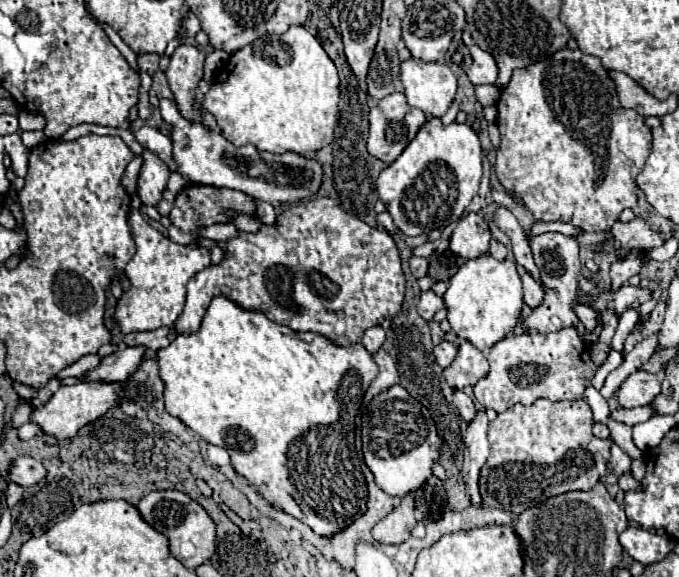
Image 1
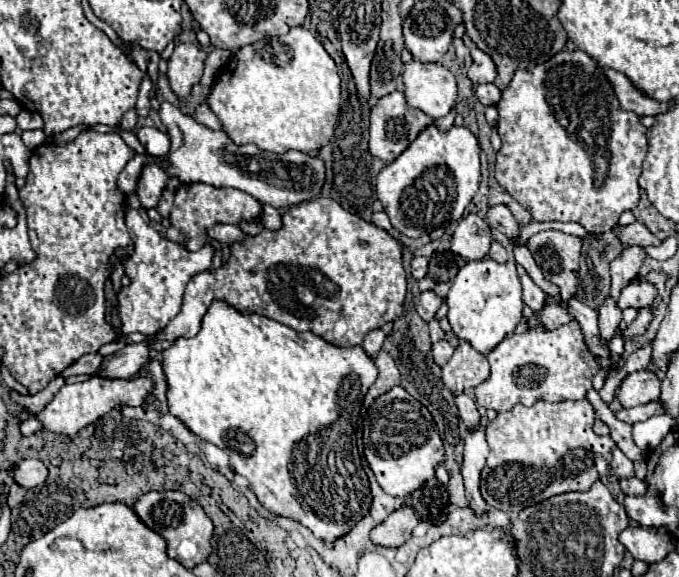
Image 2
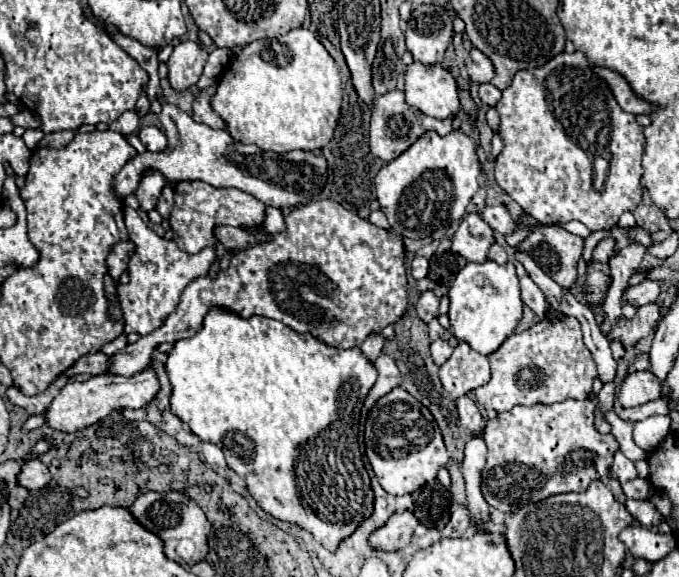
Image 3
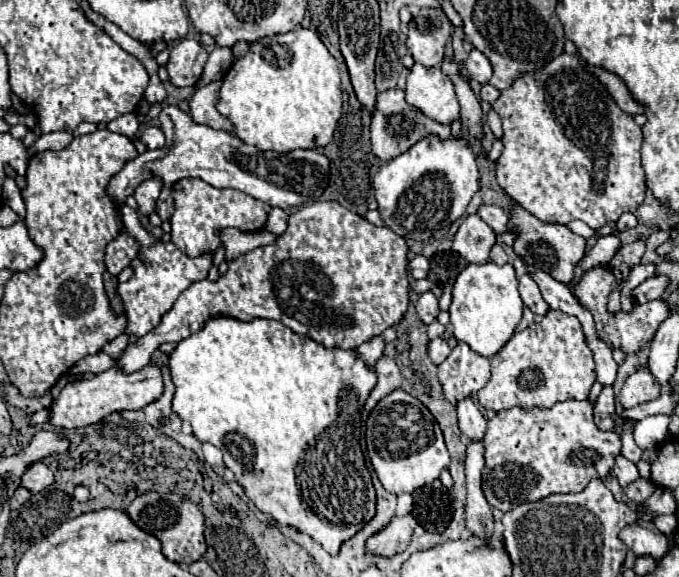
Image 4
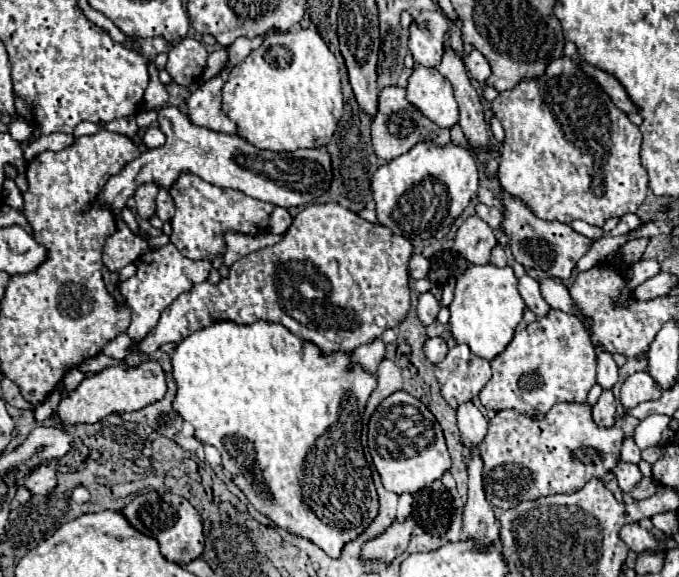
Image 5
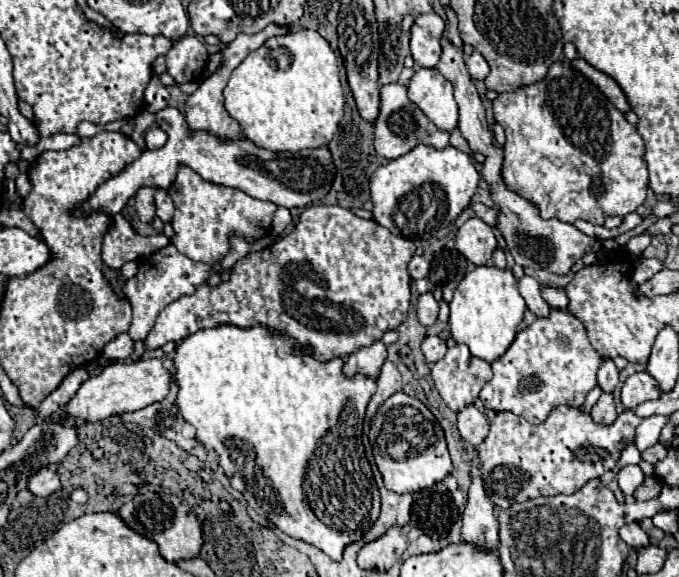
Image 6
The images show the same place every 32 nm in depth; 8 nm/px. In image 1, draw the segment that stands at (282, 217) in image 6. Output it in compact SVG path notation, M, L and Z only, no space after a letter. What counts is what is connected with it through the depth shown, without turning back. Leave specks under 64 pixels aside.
M256 200L256 218L262 222L262 224L266 224L266 226L274 226L276 224L276 210L274 210L274 206L270 206L270 204L266 204L266 202L260 202L260 200Z

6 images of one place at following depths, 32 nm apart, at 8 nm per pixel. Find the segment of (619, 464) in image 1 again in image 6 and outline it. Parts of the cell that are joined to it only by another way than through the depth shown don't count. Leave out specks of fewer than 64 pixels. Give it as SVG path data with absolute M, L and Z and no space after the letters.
M624 466L618 472L618 484L624 496L632 496L644 484L644 472L640 470L640 466Z

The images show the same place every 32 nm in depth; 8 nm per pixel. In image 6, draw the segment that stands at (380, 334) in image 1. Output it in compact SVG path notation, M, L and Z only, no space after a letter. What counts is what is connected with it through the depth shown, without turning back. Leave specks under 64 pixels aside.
M374 342L368 348L360 348L350 354L344 362L344 374L352 378L354 374L362 374L368 378L378 378L382 364L386 362L386 346L382 342Z

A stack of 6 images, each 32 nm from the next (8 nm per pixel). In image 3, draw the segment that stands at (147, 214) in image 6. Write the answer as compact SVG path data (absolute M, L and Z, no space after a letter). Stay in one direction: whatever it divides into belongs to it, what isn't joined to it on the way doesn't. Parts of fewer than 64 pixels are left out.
M154 170L148 172L142 178L142 182L140 182L138 190L136 190L136 200L140 202L140 208L144 212L150 212L150 210L156 208L156 202L160 198L160 192L162 192L164 184L166 184L164 176L160 172L154 172Z

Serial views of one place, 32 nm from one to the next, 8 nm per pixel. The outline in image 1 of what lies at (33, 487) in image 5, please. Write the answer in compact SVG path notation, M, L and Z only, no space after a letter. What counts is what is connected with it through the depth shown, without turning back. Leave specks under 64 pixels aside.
M20 456L6 470L6 476L10 478L10 482L16 482L16 484L28 488L28 486L38 484L46 476L46 468L42 466L40 460L32 460L32 458Z

